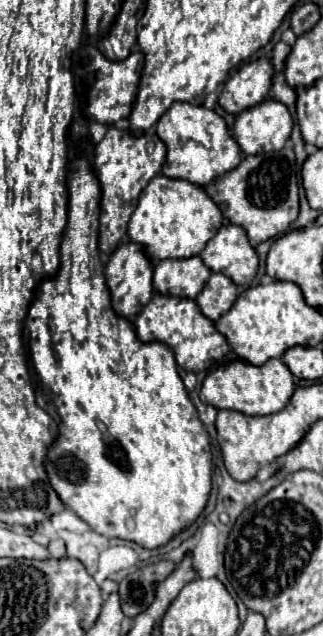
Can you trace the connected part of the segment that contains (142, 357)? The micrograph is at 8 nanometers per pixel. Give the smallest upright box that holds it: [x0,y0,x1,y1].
[24,156,212,548]

